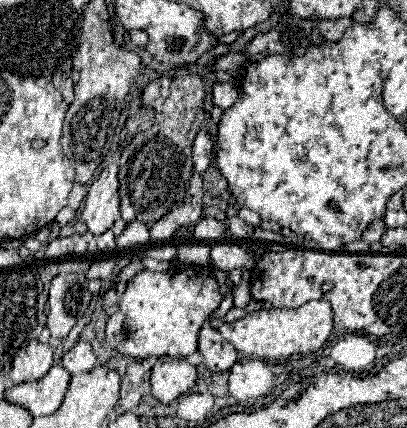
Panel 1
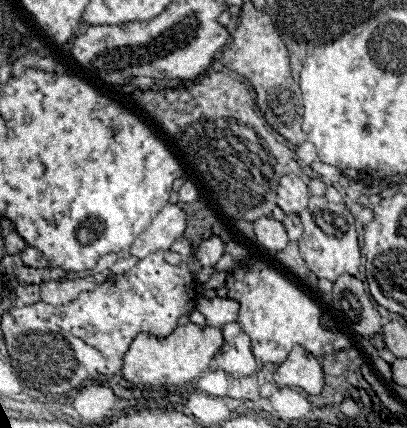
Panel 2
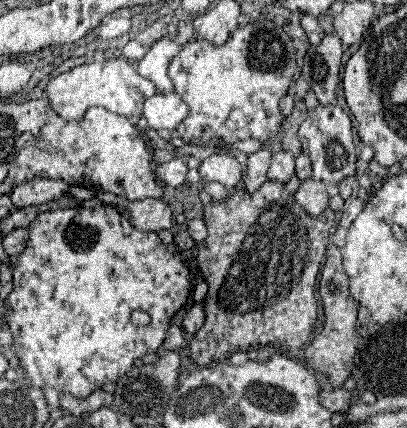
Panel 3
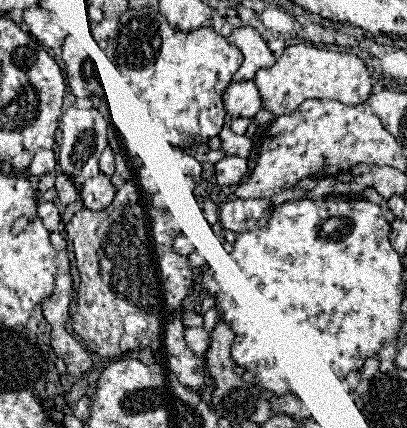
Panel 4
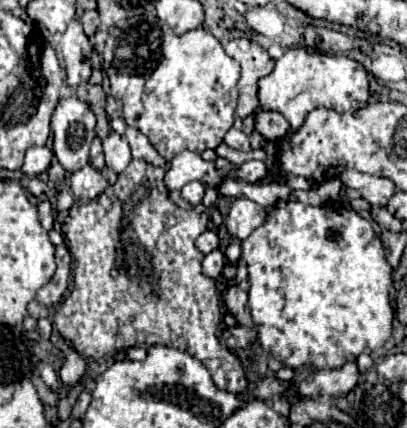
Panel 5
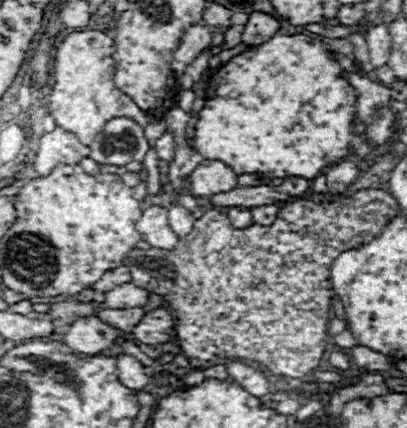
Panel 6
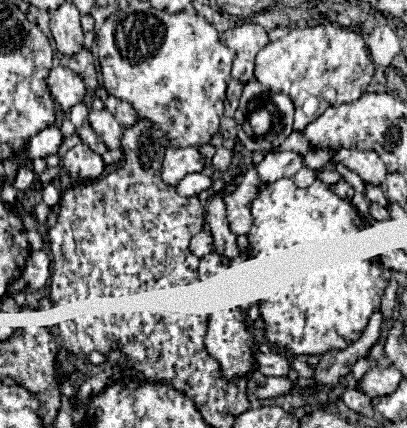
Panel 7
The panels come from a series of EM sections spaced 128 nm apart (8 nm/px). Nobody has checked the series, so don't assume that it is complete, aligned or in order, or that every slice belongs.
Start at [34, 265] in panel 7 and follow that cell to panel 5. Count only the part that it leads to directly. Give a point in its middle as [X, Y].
[54, 293]

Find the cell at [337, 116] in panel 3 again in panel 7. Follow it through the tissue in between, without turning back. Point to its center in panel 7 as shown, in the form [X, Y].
[67, 90]

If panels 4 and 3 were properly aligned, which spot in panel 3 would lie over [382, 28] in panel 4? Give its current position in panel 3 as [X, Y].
[29, 36]

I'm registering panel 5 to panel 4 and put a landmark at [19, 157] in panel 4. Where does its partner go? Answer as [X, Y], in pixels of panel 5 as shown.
[11, 157]

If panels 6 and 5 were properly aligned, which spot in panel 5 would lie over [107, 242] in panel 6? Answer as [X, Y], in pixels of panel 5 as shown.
[164, 121]

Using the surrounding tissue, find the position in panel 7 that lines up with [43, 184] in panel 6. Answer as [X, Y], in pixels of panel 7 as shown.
[213, 40]

